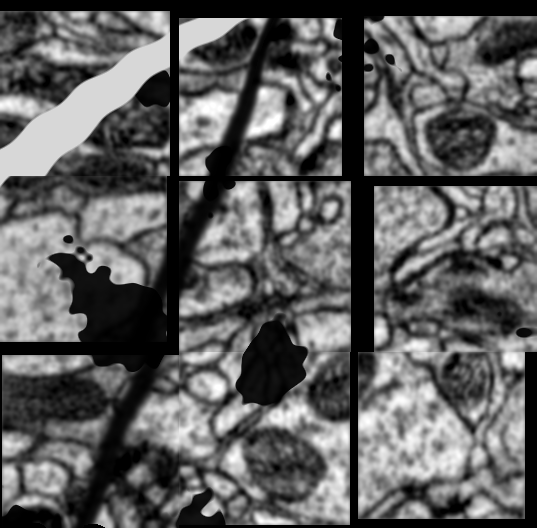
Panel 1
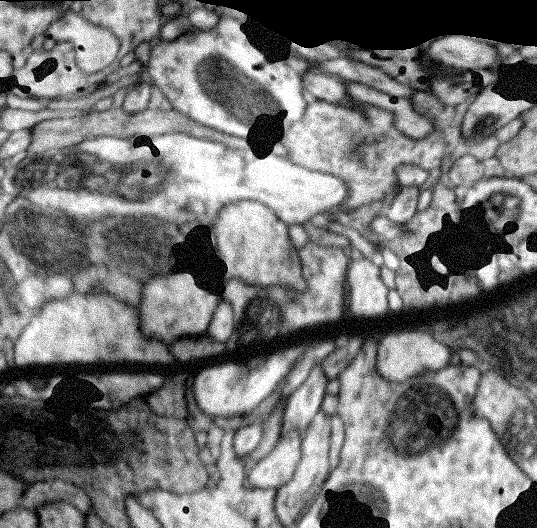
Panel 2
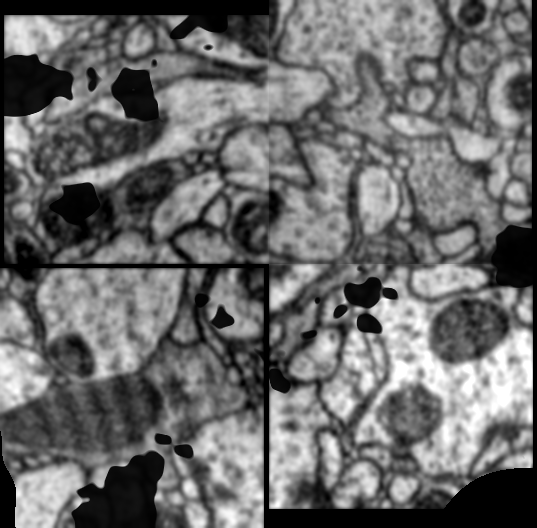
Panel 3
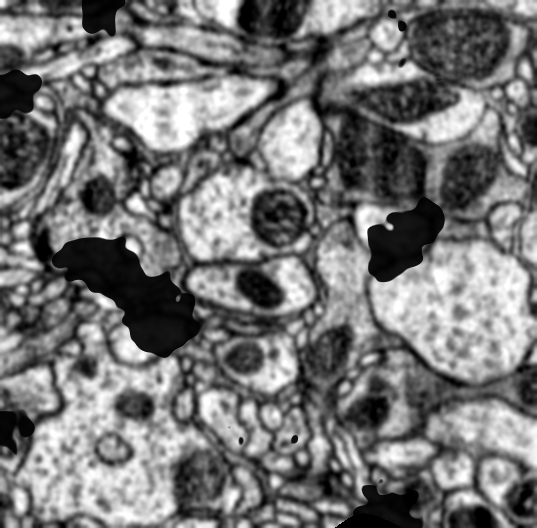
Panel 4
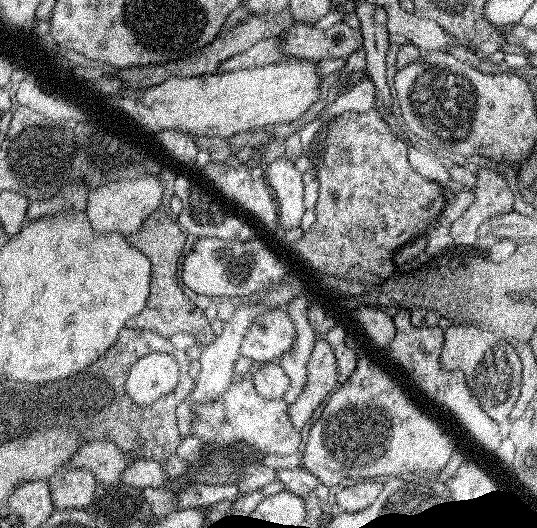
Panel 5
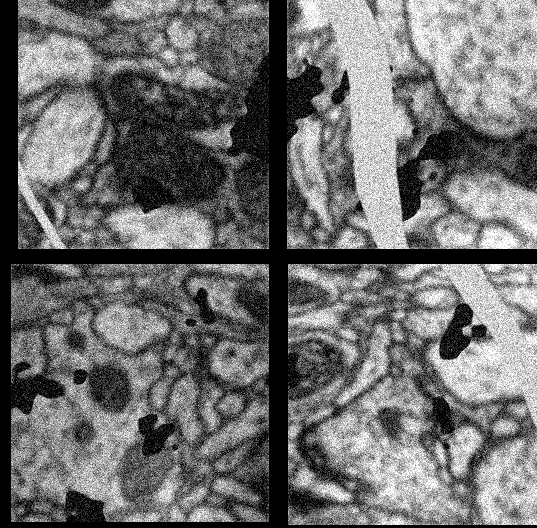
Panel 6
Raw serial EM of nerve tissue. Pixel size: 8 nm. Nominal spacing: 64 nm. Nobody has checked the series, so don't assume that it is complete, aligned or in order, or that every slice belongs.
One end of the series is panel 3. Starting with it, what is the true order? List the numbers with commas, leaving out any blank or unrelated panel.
3, 2, 1, 5, 6, 4

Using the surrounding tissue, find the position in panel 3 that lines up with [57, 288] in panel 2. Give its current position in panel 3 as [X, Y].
[80, 255]

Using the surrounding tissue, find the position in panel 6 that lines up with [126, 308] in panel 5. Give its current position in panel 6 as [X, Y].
[428, 51]

